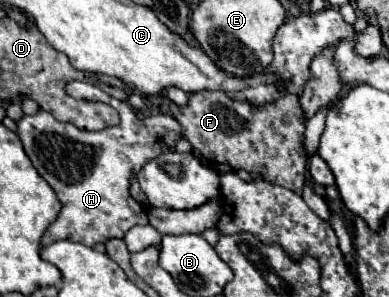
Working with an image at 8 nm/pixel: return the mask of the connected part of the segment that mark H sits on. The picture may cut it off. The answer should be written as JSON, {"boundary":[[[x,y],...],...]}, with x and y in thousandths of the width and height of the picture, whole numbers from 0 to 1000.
{"boundary":[[[188,273],[167,303],[190,330],[283,350],[314,391],[314,418],[257,444],[221,444],[190,418],[159,418],[129,377],[103,370],[93,391],[57,391],[46,411],[46,465],[98,586],[144,640],[159,680],[159,714],[113,781],[108,828],[144,808],[242,828],[283,801],[314,801],[350,754],[380,754],[375,700],[334,660],[334,606],[344,572],[360,579],[375,545],[422,512],[442,512],[468,465],[468,431],[432,384],[355,404],[334,350],[278,323],[247,283]]]}

